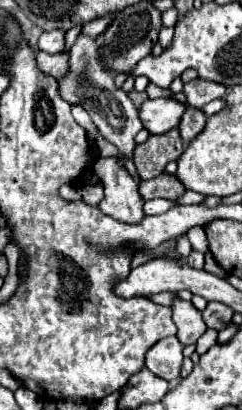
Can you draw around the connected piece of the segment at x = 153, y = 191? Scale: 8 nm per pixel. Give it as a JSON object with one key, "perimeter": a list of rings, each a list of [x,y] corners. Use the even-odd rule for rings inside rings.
{"perimeter":[[[158,175],[150,181],[140,181],[138,183],[138,193],[142,195],[144,201],[148,199],[156,199],[156,197],[162,197],[162,199],[176,199],[184,193],[184,187],[182,183],[176,179],[176,175]]]}

